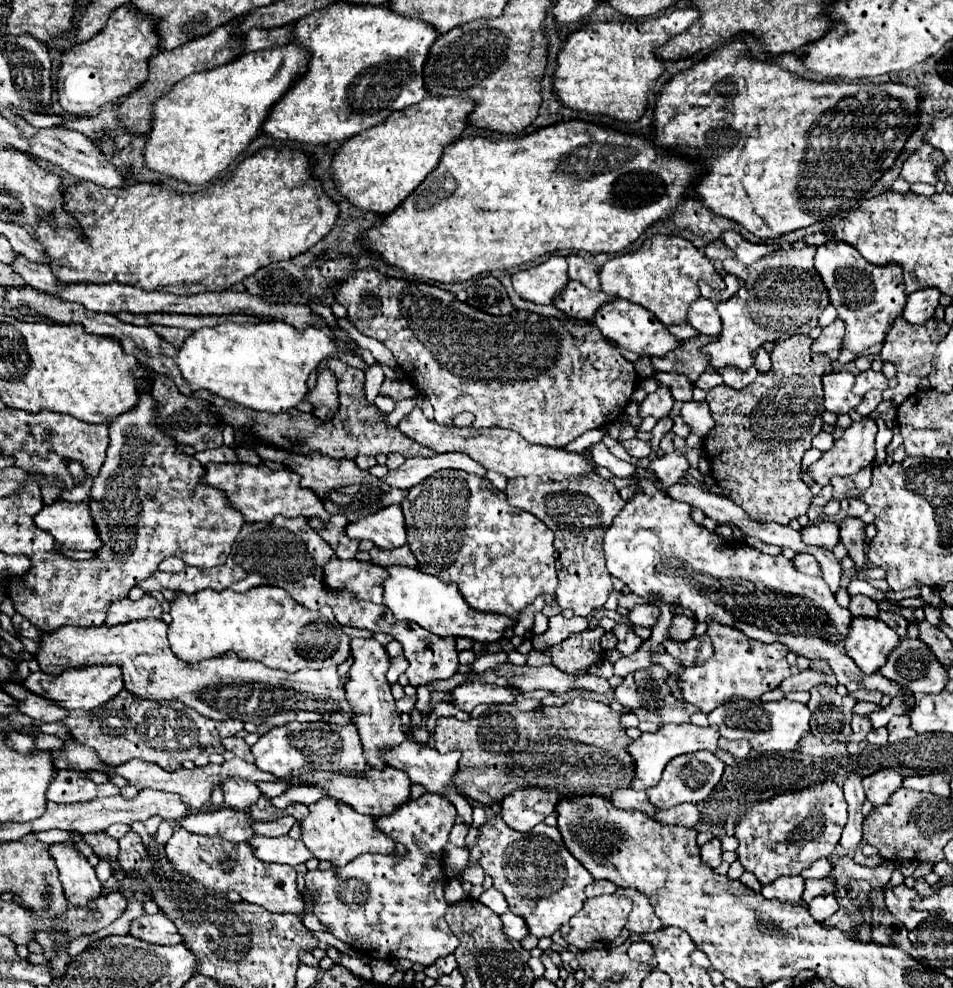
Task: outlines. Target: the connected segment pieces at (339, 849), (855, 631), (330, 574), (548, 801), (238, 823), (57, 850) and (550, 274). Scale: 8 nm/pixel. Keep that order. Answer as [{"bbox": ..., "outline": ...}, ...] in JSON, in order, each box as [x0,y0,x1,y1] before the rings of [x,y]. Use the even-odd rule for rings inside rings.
[{"bbox":[303,800,395,866],"outline":[[[319,800],[309,806],[309,816],[303,820],[303,844],[313,852],[317,860],[327,860],[333,866],[345,866],[355,860],[359,854],[365,852],[379,852],[379,854],[393,854],[395,840],[387,838],[375,826],[373,816],[365,816],[353,812],[353,808],[345,808],[343,804],[333,804],[333,800]]]},{"bbox":[845,618,897,674],"outline":[[[853,618],[845,638],[845,652],[865,672],[873,674],[885,664],[889,652],[897,646],[897,634],[877,618]]]},{"bbox":[323,560,385,604],"outline":[[[331,560],[323,572],[323,584],[327,590],[347,590],[359,600],[369,600],[375,604],[383,602],[381,580],[385,578],[385,568],[377,568],[369,562],[357,560]]]},{"bbox":[501,788,559,832],"outline":[[[519,788],[517,792],[511,792],[503,800],[501,816],[519,832],[529,832],[535,824],[543,822],[559,802],[559,796],[555,790],[547,788]]]},{"bbox":[175,808,253,842],"outline":[[[219,808],[213,812],[189,814],[185,818],[179,818],[175,824],[195,834],[219,836],[231,842],[249,842],[253,836],[249,820],[251,820],[251,814],[237,812],[231,808]]]},{"bbox":[49,840,101,900],"outline":[[[73,840],[51,844],[49,856],[59,868],[59,880],[69,900],[93,900],[101,894],[101,882],[89,860],[75,848]]]},{"bbox":[511,256,569,304],"outline":[[[551,256],[539,266],[511,274],[511,282],[519,298],[533,304],[553,304],[553,296],[569,282],[567,260]]]}]

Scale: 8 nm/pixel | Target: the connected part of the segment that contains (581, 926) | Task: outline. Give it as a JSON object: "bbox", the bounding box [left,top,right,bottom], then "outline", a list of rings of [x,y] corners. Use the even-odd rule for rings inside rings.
{"bbox":[561,894,633,950],"outline":[[[609,894],[609,896],[589,898],[589,900],[585,900],[585,904],[577,912],[577,916],[573,916],[567,924],[561,926],[561,936],[567,940],[567,944],[571,944],[571,946],[575,946],[579,950],[607,948],[621,934],[621,930],[625,928],[631,908],[633,908],[633,902],[627,896]]]}

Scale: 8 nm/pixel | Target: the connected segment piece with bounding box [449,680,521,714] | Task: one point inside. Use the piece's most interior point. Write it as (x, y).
(471, 693)

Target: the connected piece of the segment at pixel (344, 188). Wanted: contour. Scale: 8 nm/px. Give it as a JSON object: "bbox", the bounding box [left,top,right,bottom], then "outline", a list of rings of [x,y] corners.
{"bbox":[333,96,475,212],"outline":[[[427,96],[415,106],[393,112],[389,120],[379,124],[377,128],[369,128],[369,132],[361,132],[361,136],[347,140],[333,158],[333,178],[337,188],[345,194],[345,198],[357,208],[373,210],[373,212],[393,212],[439,164],[443,156],[443,148],[455,142],[461,132],[469,126],[469,114],[473,112],[475,102],[471,98],[445,98],[445,96]]]}

